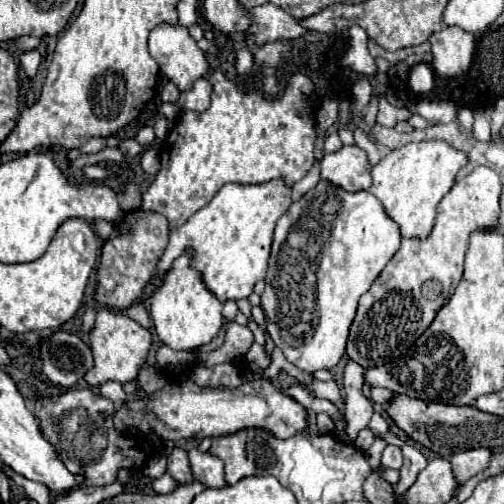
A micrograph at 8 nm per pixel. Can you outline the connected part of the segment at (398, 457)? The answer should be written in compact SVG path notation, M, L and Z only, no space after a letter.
M387 445L385 451L383 451L383 457L381 457L381 465L387 467L387 469L399 469L401 463L403 463L401 447L397 447L397 445Z

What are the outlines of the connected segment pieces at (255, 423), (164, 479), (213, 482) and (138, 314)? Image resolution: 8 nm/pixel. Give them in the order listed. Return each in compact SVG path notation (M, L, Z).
M191 379L181 383L167 383L161 391L147 395L145 399L127 401L115 411L115 427L119 431L155 431L161 439L205 439L231 435L241 429L265 429L277 439L289 439L309 429L307 409L293 397L281 391L279 385L269 379L245 381L235 389L227 387L199 387Z
M169 473L161 475L159 479L153 479L153 483L151 483L151 491L153 493L171 493L177 487L179 487L177 481L173 481L173 477L169 477Z
M191 449L189 461L191 461L191 471L193 471L195 481L207 487L215 487L215 489L223 489L227 485L225 475L223 475L223 461L219 457Z
M135 303L135 305L131 305L129 309L125 309L123 313L125 313L127 317L131 317L133 321L141 323L143 327L149 327L149 313L147 313L147 309L145 309L143 303Z

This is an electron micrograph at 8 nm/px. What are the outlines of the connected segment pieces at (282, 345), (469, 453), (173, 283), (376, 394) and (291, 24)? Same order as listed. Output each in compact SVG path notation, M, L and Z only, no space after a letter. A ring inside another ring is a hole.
M321 179L299 201L293 201L293 205L277 221L265 291L261 295L261 309L267 319L269 335L289 363L307 373L331 369L339 363L345 355L345 343L359 297L371 287L389 259L397 253L399 243L399 225L385 213L381 201L377 201L377 197L369 191L349 193Z
M467 449L467 451L455 453L451 457L451 465L453 465L453 471L455 471L459 483L465 483L473 475L487 469L491 455L493 455L491 449Z
M185 249L181 257L177 257L171 269L165 273L161 285L155 289L151 297L151 317L159 339L175 351L191 351L205 343L209 343L223 325L223 303L213 297L213 293L203 283L201 271L191 267L193 249Z
M379 387L371 389L371 395L369 395L369 399L371 399L373 403L377 403L377 405L389 405L389 401L391 401L393 397L395 397L393 391L389 391L389 389L379 389Z
M271 3L251 7L247 9L247 13L253 19L249 25L249 35L255 37L257 47L275 39L295 39L305 33L305 29L299 25L295 17L291 17L281 7L275 7Z

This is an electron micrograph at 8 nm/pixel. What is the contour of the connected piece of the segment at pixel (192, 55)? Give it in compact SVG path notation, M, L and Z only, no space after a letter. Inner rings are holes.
M161 23L155 29L151 29L151 33L149 33L149 53L157 61L161 73L165 73L179 87L179 91L187 91L193 85L193 81L203 77L205 71L207 71L207 59L205 59L203 51L197 47L197 41L189 35L187 27L183 27L179 23L177 25Z

